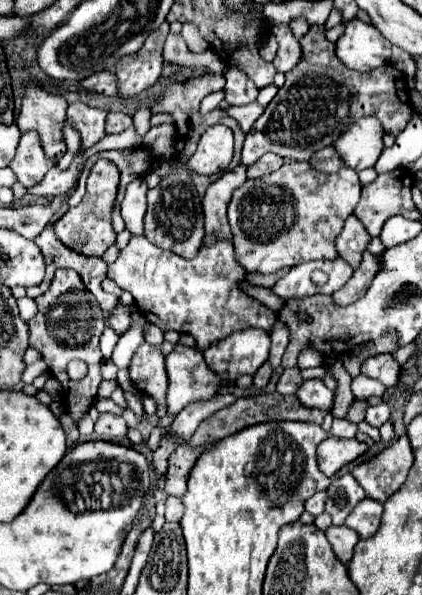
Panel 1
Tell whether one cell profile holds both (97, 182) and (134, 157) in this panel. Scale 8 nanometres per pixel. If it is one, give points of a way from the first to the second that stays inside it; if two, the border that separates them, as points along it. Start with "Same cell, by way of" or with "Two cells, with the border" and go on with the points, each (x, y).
Two cells, with the border (97, 160), (110, 160), (111, 162), (114, 162), (117, 165), (117, 168), (120, 172), (119, 185)

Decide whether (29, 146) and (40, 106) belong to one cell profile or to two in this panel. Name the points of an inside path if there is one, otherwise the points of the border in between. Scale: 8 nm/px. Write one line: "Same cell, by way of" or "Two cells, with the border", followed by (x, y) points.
Two cells, with the border (22, 133), (28, 131), (37, 131), (38, 135), (41, 137), (42, 147), (45, 149), (45, 154), (49, 156), (50, 159), (58, 159)

